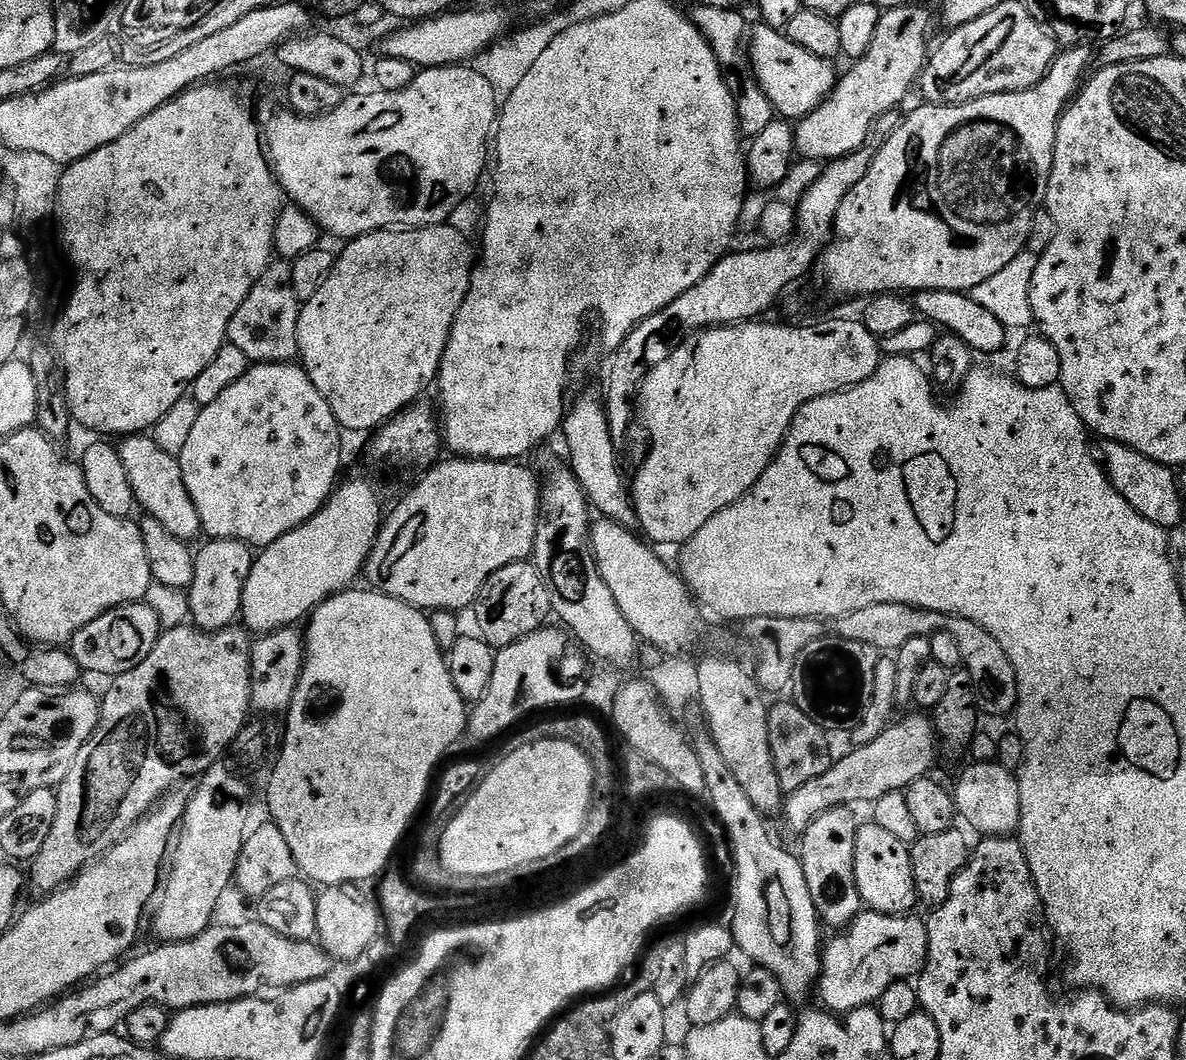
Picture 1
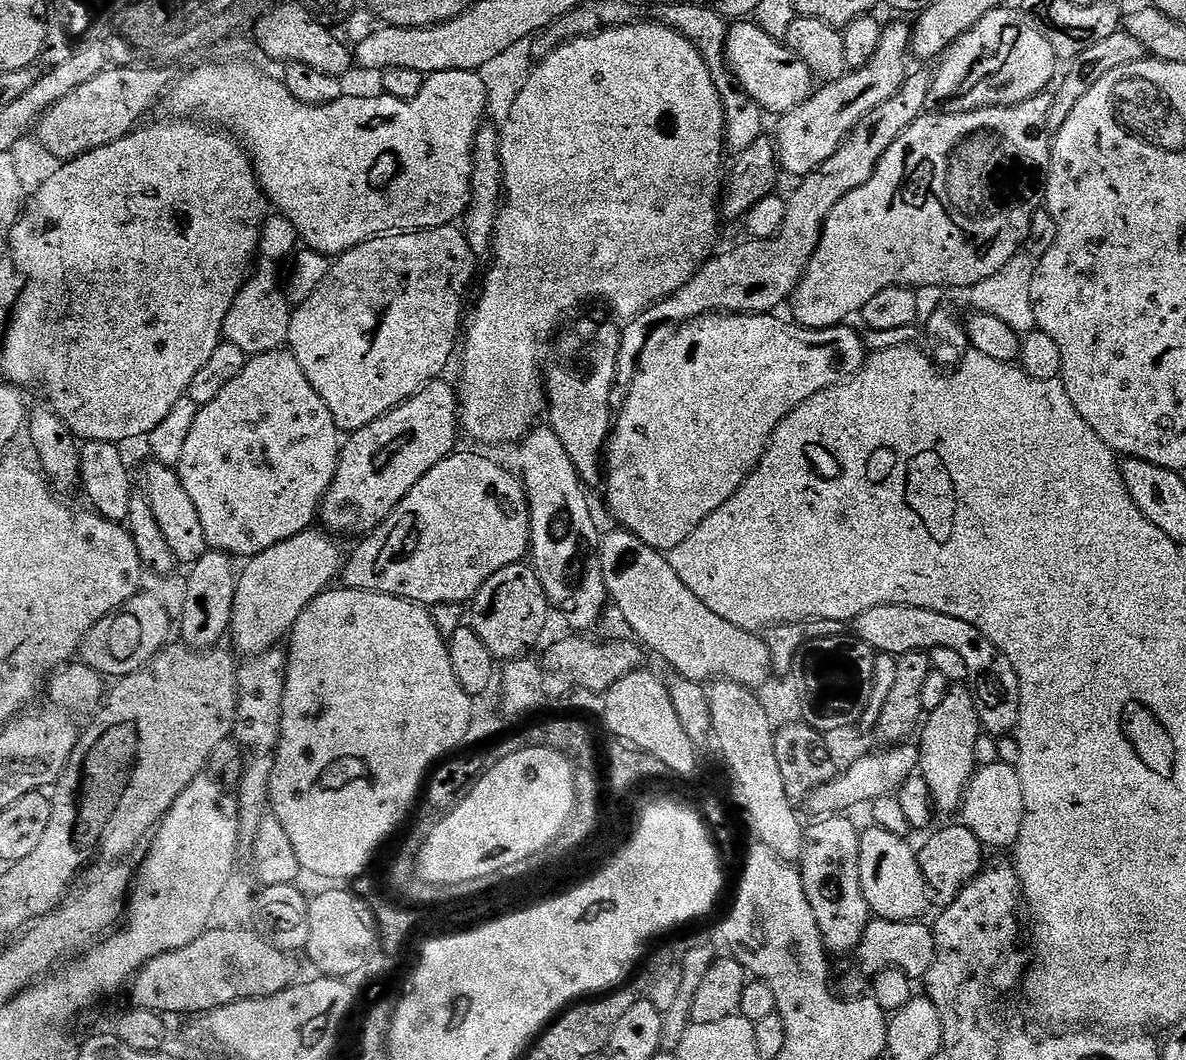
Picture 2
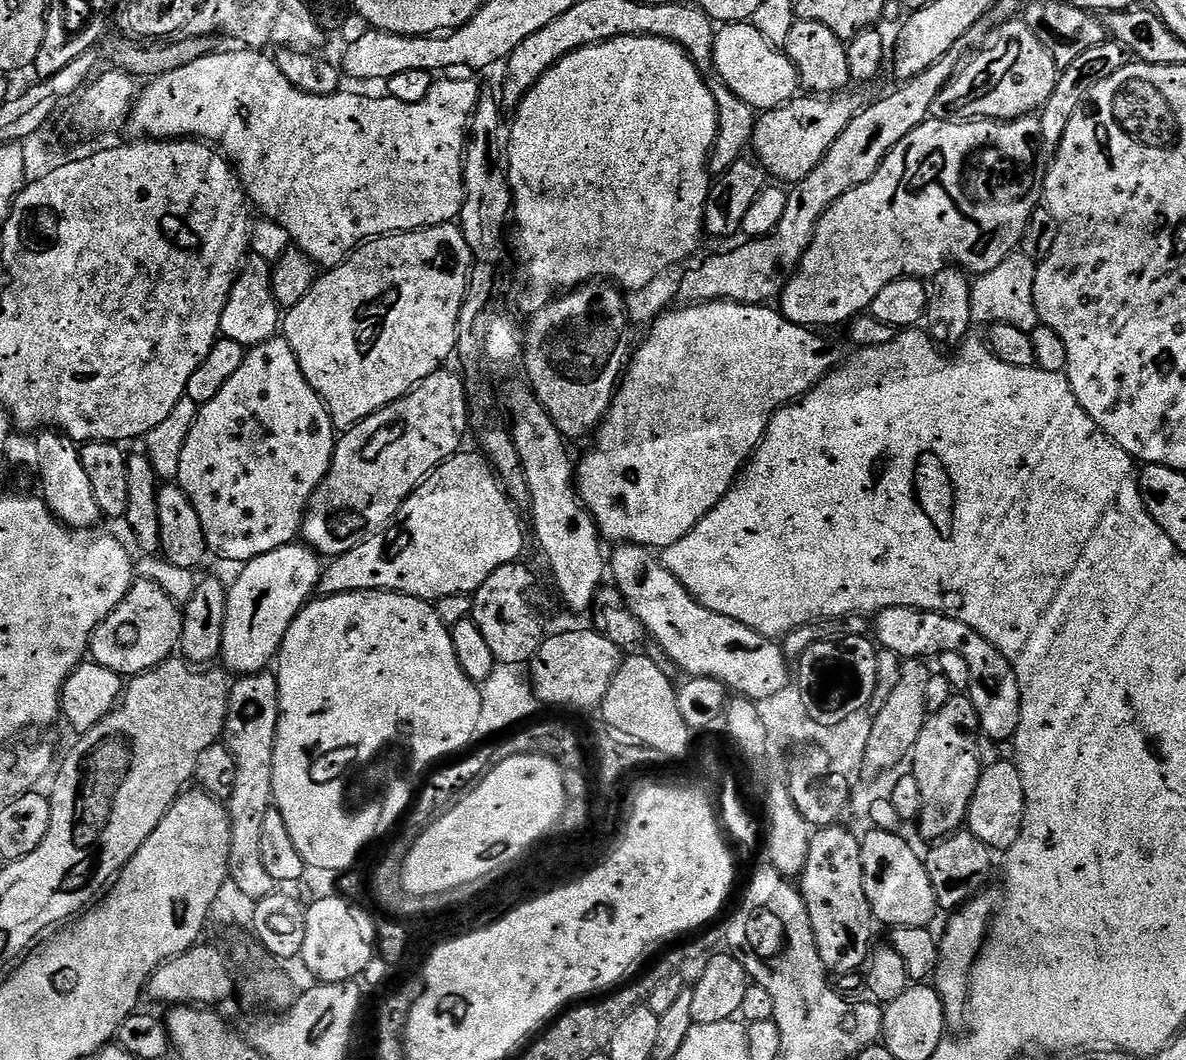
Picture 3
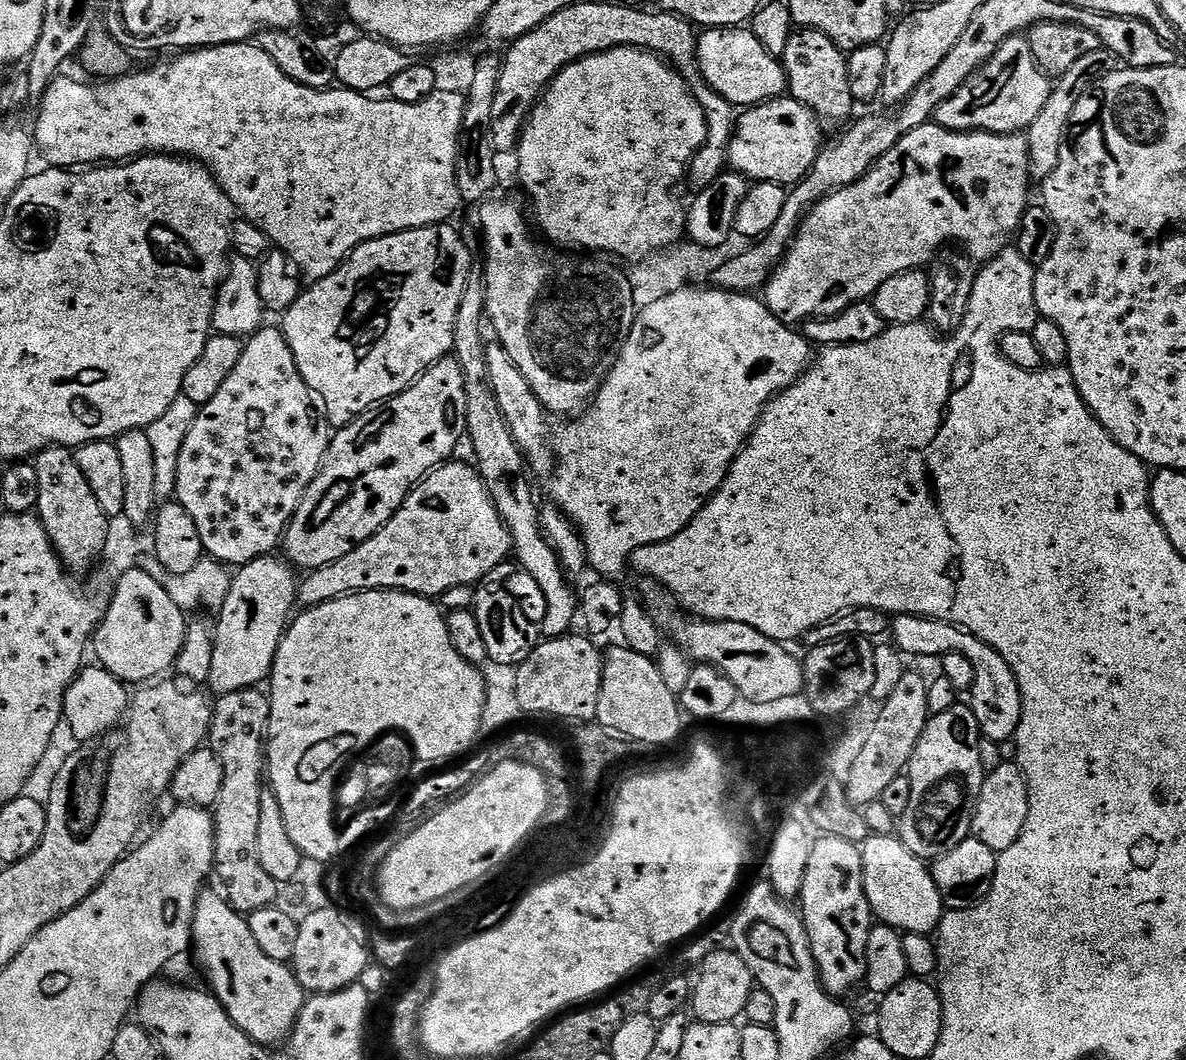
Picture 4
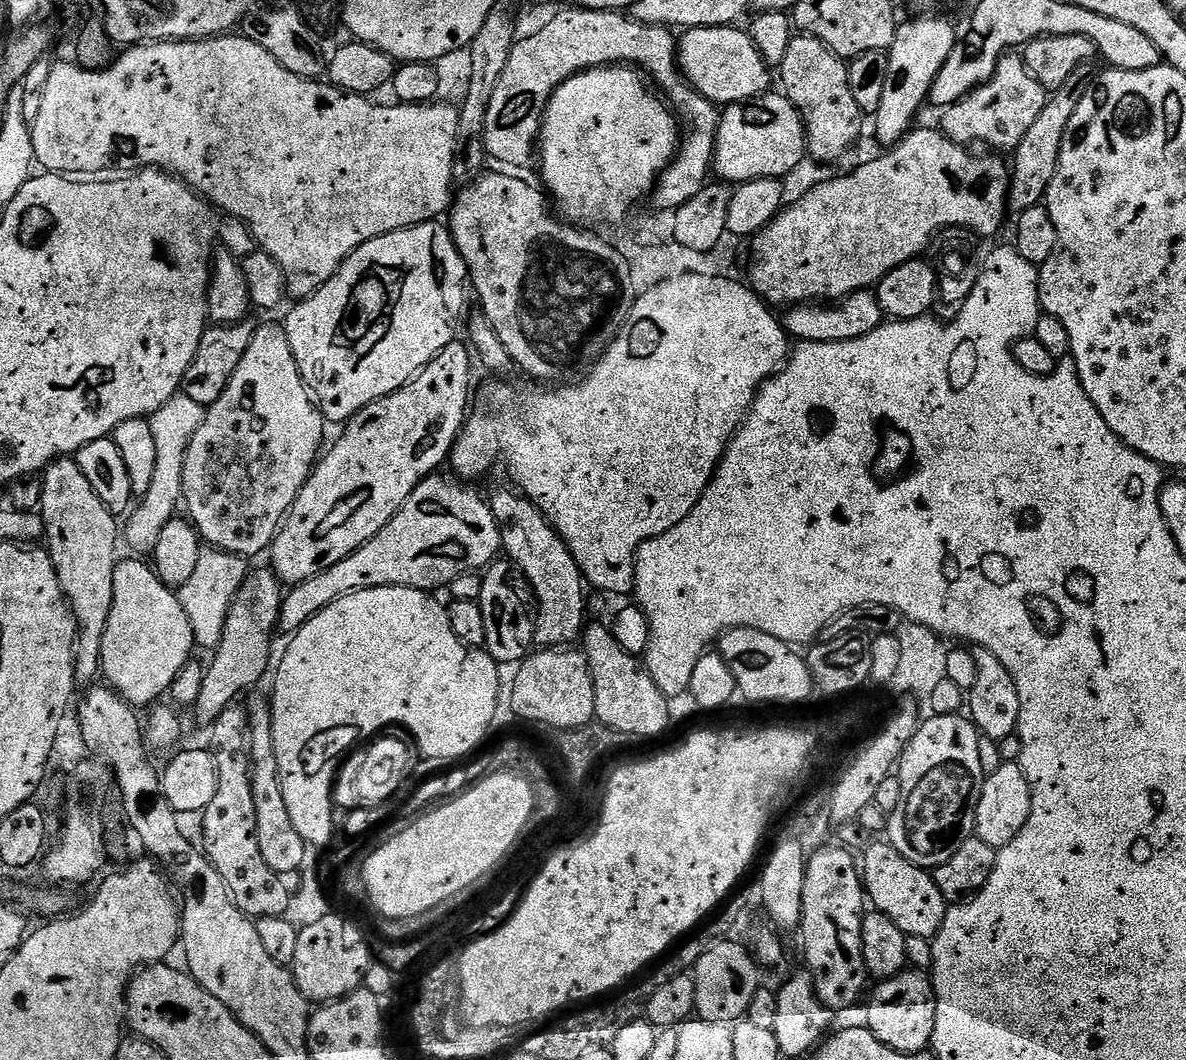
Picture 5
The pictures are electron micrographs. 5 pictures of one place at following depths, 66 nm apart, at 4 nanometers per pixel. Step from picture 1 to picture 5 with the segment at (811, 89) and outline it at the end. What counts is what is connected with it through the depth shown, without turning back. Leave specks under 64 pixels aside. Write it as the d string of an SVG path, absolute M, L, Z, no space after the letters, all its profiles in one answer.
M740 26L722 28L689 28L678 40L680 72L710 102L718 106L740 104L769 91L774 76L752 41L751 35Z

